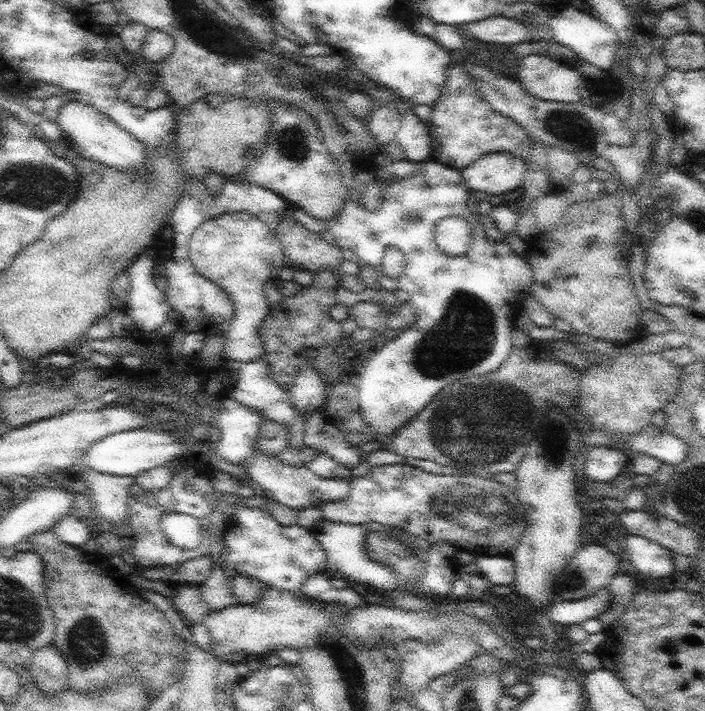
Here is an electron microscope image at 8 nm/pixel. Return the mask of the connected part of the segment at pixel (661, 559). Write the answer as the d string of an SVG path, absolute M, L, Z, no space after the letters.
M631 535L627 539L624 538L622 543L624 546L621 553L628 563L641 572L641 575L662 578L662 576L675 571L674 563L679 558L659 542L654 542L643 536Z

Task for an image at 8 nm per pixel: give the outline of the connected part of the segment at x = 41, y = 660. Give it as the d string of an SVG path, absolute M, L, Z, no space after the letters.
M53 642L35 650L29 671L43 694L58 694L67 688L70 673L66 658Z

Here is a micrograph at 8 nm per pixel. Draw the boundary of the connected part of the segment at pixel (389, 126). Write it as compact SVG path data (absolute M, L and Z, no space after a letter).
M382 106L368 117L369 133L379 147L387 147L401 127L403 116L392 107Z

